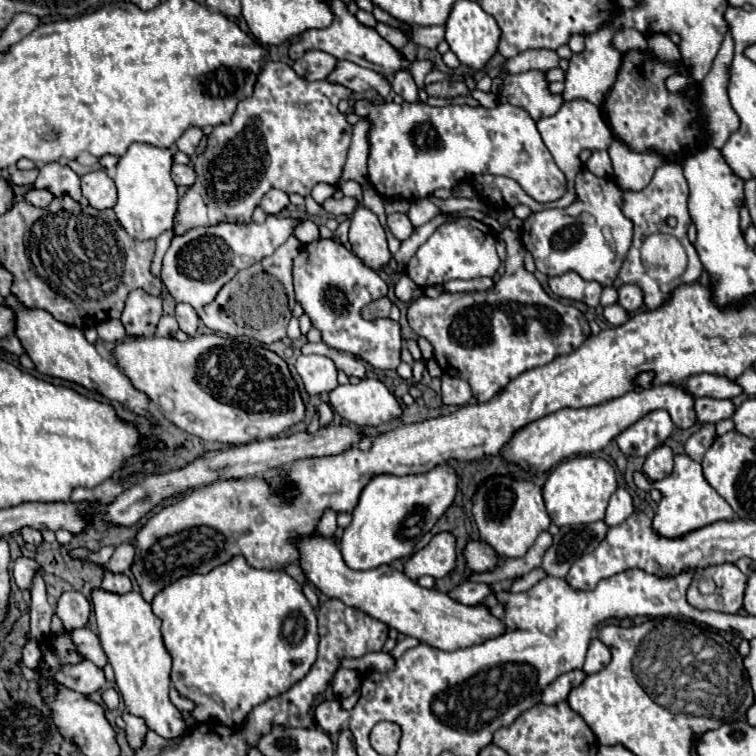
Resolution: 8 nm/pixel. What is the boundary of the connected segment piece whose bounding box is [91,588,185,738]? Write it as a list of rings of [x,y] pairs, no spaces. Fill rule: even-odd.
[[[93,588],[91,600],[97,616],[101,646],[115,670],[115,682],[125,700],[127,712],[145,718],[147,726],[153,728],[159,736],[181,736],[185,732],[185,722],[169,700],[171,656],[159,632],[161,620],[153,614],[151,606],[139,592],[115,594],[103,588]]]

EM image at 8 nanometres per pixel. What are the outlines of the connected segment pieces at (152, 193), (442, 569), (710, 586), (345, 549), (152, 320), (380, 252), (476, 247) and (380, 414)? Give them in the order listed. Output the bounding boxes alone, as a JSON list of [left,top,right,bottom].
[[113,144,179,240],[403,532,455,578],[687,564,747,614],[339,462,459,570],[121,290,161,336],[349,208,391,270],[407,218,499,288],[329,378,401,428]]

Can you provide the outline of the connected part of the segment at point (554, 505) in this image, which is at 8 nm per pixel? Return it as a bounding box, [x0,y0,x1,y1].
[543,456,617,526]

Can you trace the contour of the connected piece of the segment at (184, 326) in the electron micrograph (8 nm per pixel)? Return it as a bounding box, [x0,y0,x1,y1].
[175,304,199,336]

